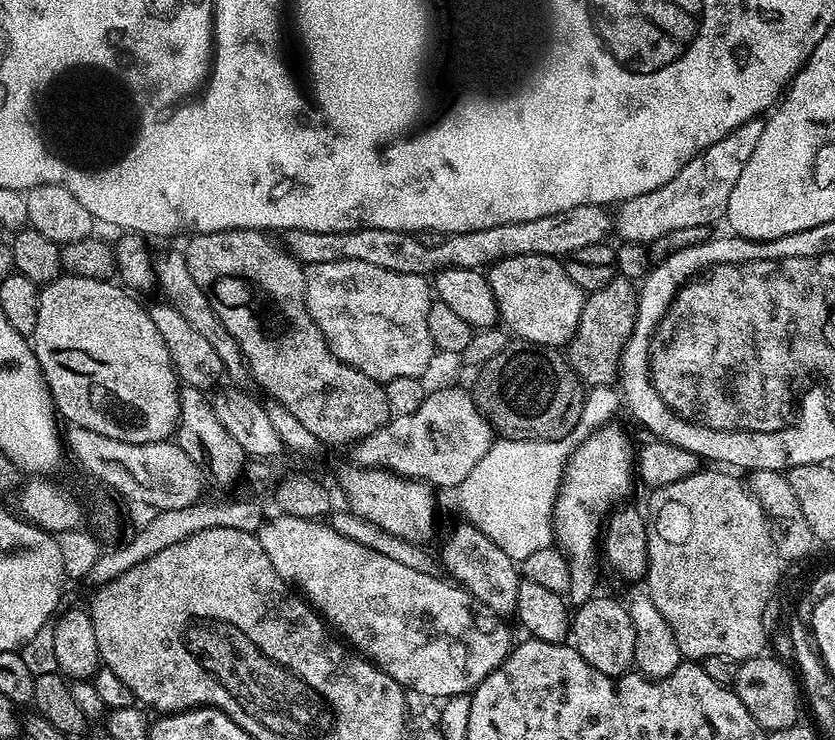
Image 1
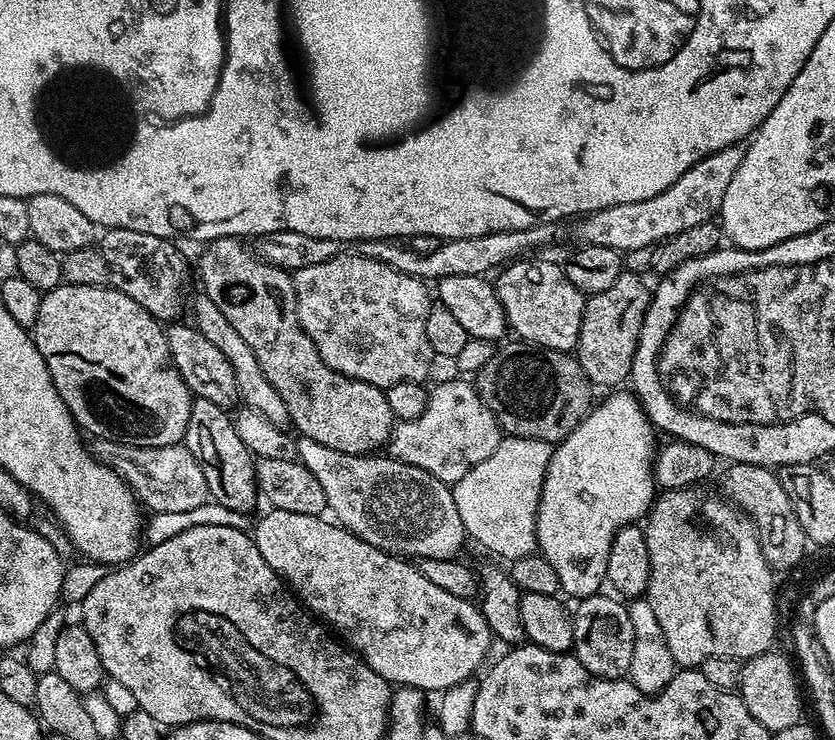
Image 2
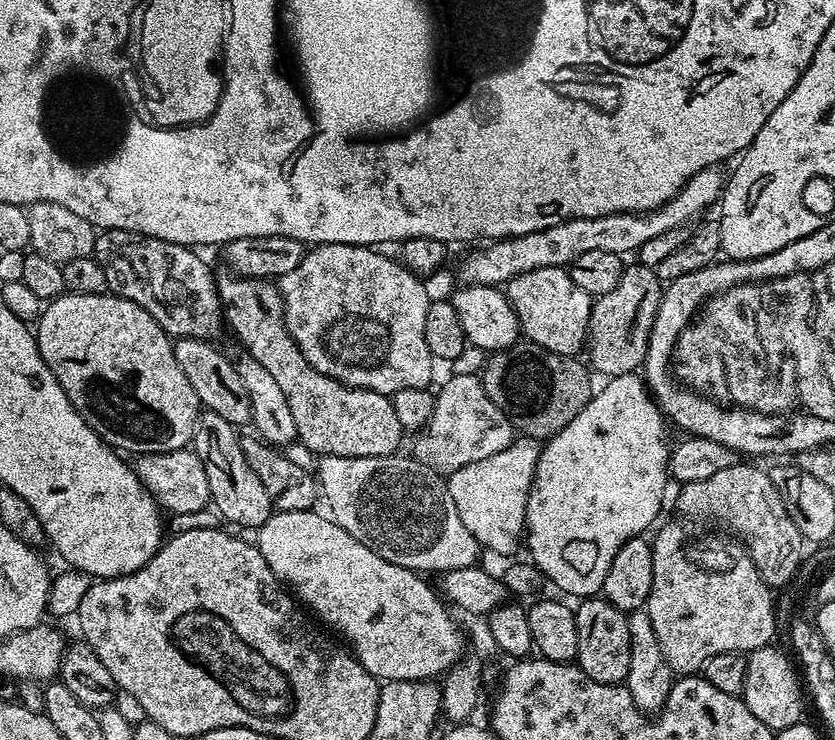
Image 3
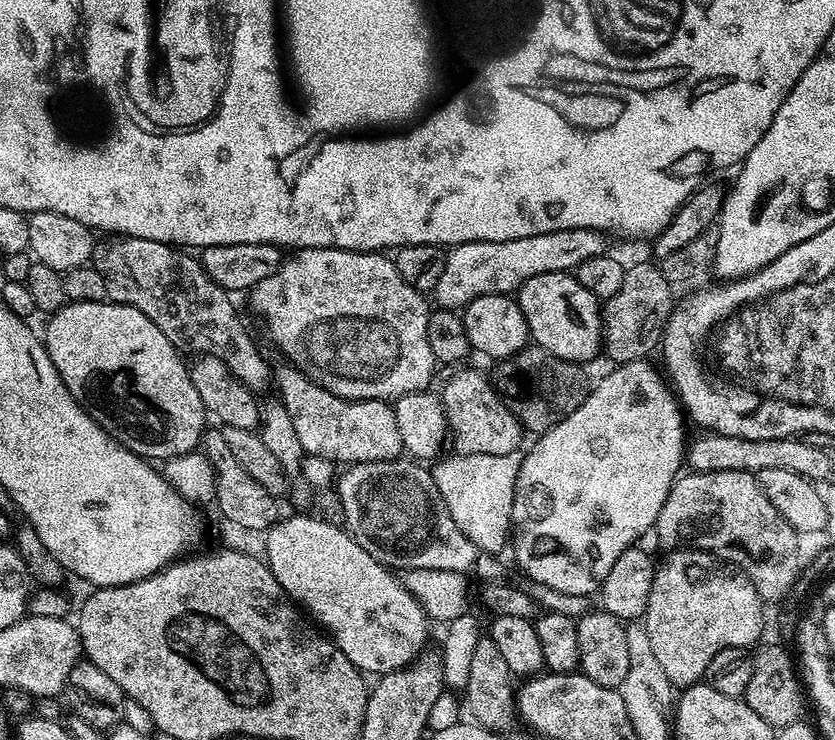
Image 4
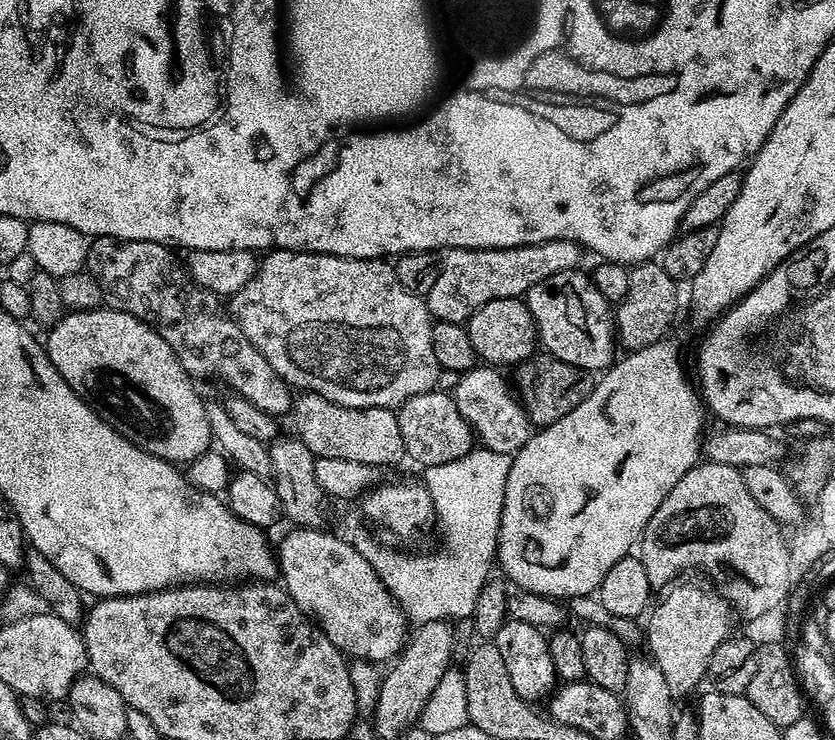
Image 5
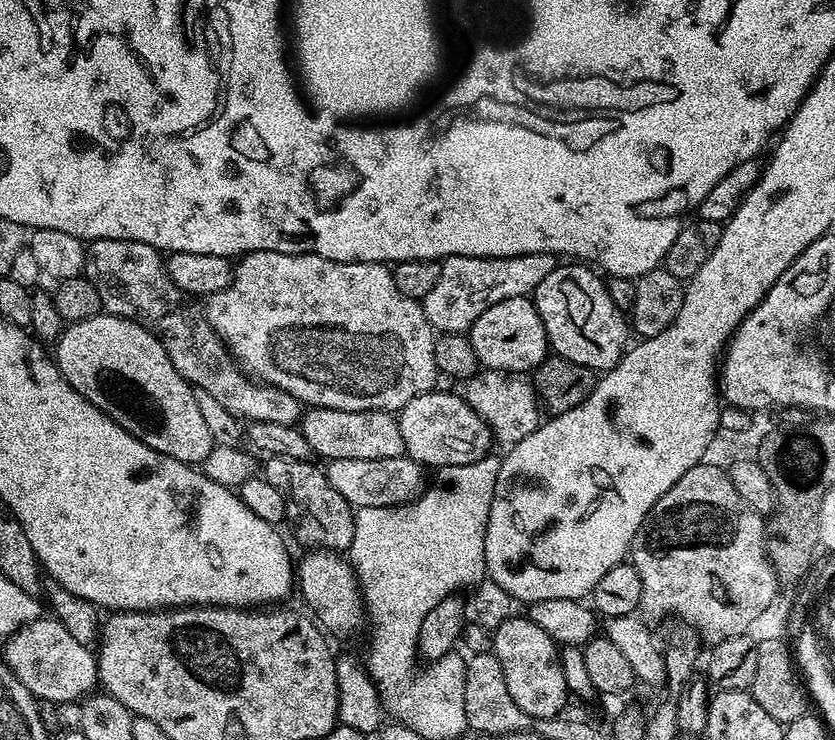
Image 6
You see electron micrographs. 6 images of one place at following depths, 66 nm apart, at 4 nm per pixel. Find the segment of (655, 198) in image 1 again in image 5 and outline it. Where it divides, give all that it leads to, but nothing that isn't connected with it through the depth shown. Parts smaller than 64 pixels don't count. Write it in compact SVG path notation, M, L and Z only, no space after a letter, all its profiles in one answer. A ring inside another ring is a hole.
M551 240L517 248L450 248L439 257L440 273L426 297L433 321L464 324L474 313L498 298L524 298L550 274L579 269L580 245L572 240Z

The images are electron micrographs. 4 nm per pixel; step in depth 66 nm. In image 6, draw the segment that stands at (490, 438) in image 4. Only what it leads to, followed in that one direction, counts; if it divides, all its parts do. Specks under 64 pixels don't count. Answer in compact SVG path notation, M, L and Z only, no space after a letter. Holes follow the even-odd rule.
M484 368L469 378L463 388L462 395L465 402L488 423L488 429L492 431L497 445L511 446L522 442L522 438L526 438L526 434L534 434L534 430L539 428L542 423L542 405L536 395L535 387L523 375Z

